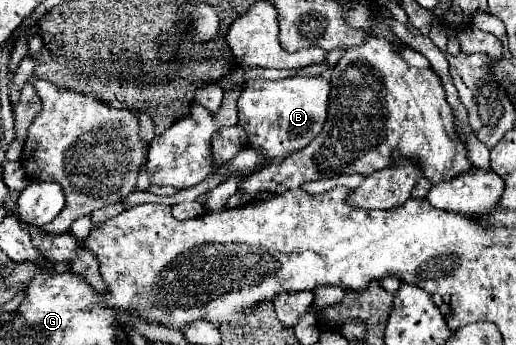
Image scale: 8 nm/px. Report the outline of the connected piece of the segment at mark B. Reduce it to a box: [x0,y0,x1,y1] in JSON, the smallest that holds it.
[238,76,330,160]

